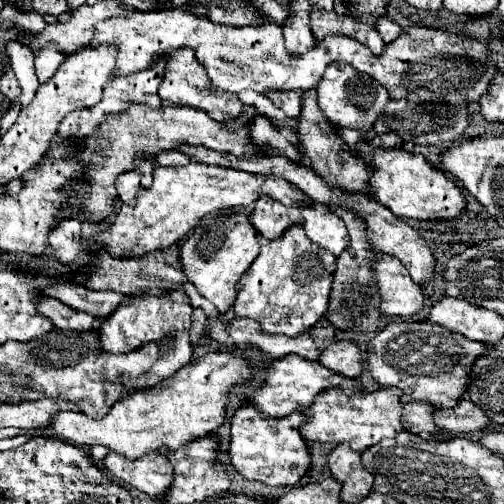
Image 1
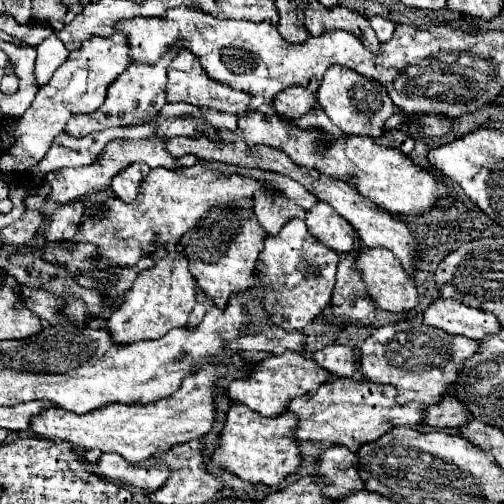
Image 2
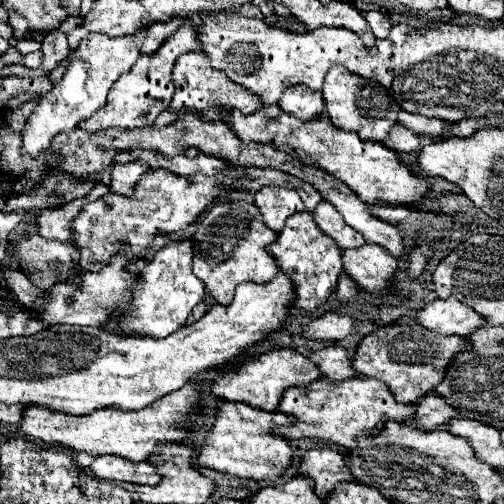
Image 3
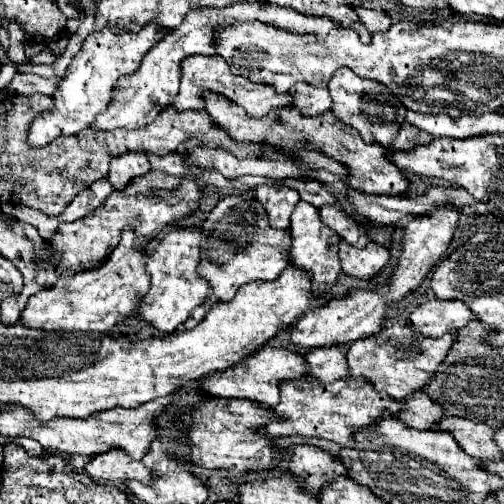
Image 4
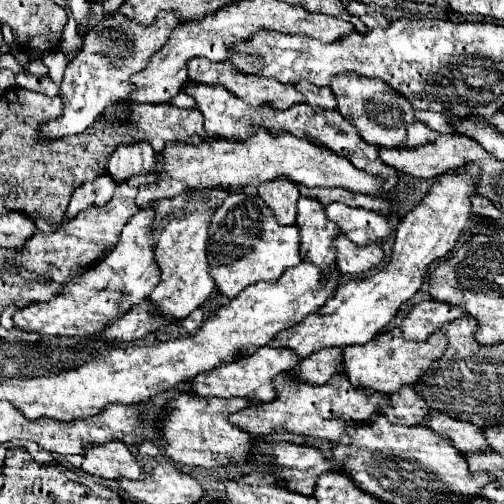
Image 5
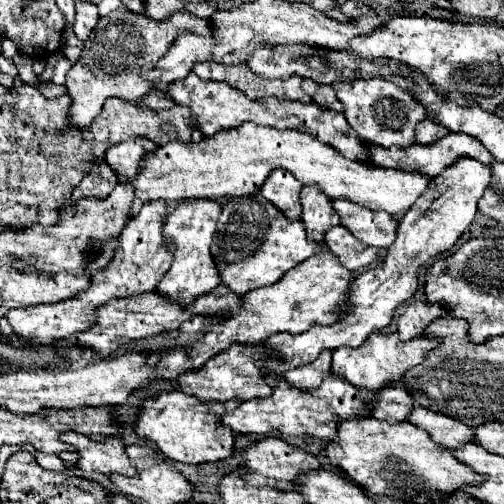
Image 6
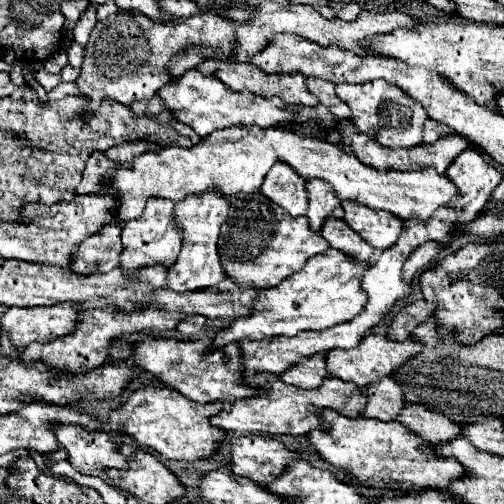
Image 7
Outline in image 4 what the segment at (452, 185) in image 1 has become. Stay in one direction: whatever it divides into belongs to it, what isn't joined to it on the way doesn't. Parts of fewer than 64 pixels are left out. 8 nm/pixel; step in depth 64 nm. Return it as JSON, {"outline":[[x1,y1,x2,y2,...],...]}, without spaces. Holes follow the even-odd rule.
{"outline":[[214,92,204,94,204,104,210,118,238,142,272,144,276,148,284,148,286,152,288,148,298,148,296,144,300,144,300,148,310,146,310,150,314,152,324,152,326,156,332,156,332,160,340,160,340,164,344,164,352,172,352,180,348,180,348,186,362,194,402,196,410,188,406,174,400,172,392,164,392,160,388,160,386,148,380,148,380,144,366,144,360,138,360,132,356,132,356,128,342,124,338,118,334,118,332,112,306,118,296,108,274,108,262,118,252,118,244,112,244,108]]}

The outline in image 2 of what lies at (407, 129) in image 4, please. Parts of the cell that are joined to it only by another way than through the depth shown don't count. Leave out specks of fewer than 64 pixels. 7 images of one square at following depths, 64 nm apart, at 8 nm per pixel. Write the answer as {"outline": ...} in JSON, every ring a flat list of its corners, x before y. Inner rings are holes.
{"outline":[[388,130,388,132,384,132,384,136,376,138,376,144,392,146,392,148,404,150,406,154,410,154,410,152,414,150,414,140,412,140,412,138,408,138,406,134,402,134,400,130]]}

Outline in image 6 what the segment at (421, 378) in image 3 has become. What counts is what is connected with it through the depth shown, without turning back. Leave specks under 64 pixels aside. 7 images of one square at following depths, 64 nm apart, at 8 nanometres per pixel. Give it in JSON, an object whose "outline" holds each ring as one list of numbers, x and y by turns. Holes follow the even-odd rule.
{"outline":[[396,332,394,334,372,334,360,348,336,348,334,356,332,356,332,374,342,376,344,380,348,380,350,384,358,386,358,388,368,388,368,390,378,390,378,388,386,388,390,384,396,384,404,378,404,374,422,364,428,356,430,350,434,350,436,346,440,346,440,338,428,338,428,336,420,336,416,340,408,340,402,342]]}

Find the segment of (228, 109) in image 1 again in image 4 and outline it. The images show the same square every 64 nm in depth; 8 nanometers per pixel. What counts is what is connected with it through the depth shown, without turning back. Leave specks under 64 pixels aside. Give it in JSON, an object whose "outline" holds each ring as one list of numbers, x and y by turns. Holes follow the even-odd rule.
{"outline":[[186,56,180,64,180,70,182,70,182,80,180,80,180,92,174,100,174,108,176,110,200,110,204,108,204,102,202,102,202,94,206,90,210,92,216,92,216,94,222,94,226,96,230,102,242,106,250,116,264,116,266,112,270,112,272,108,282,108,282,106,288,106,292,102,292,96,290,94,276,94,272,92,272,88,268,88,266,84,254,84,254,82,248,82,244,80,242,76,234,76,228,68,228,64,220,58,220,56]]}

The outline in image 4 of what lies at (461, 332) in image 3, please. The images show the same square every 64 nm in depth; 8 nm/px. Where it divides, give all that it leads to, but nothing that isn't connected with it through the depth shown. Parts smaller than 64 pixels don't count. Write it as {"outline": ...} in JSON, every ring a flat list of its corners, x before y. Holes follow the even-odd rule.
{"outline":[[430,300,410,314,408,326,414,326,424,336,436,338,446,332,458,332,472,320,476,316,460,300]]}

